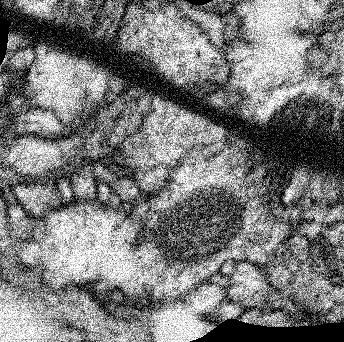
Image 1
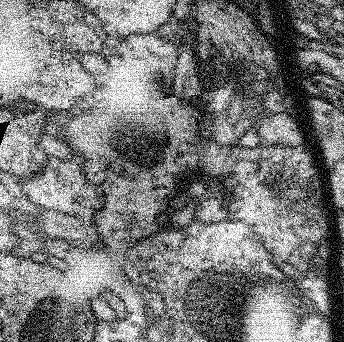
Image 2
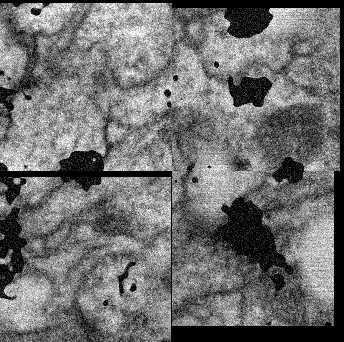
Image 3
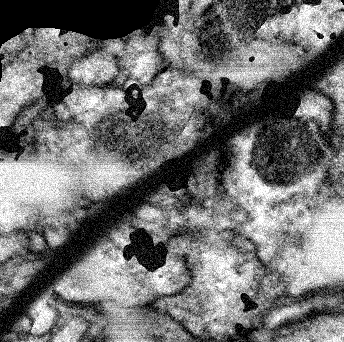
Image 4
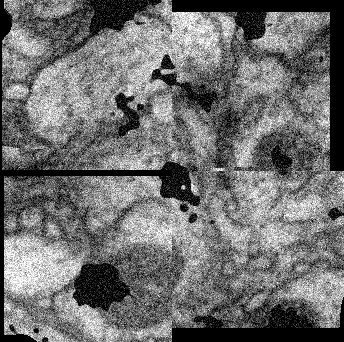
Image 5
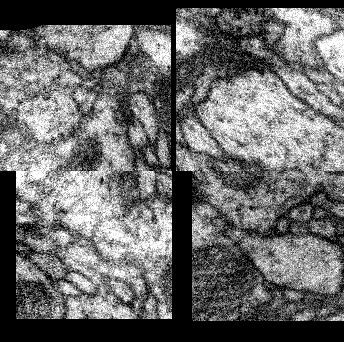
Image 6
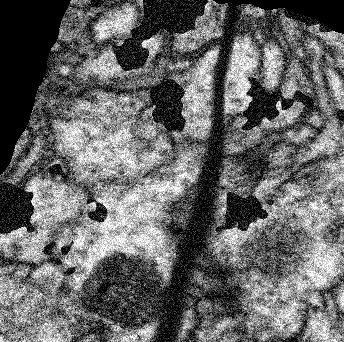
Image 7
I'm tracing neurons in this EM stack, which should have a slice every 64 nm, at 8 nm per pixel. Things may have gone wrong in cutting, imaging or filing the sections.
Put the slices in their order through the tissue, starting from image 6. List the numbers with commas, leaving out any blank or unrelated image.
6, 2, 5, 1, 4, 7, 3

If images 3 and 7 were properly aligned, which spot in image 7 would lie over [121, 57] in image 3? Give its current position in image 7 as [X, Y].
[147, 134]

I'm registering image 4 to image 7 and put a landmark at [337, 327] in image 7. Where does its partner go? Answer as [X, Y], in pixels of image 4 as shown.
[133, 54]

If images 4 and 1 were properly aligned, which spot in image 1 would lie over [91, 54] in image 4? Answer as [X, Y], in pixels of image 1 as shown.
[210, 315]

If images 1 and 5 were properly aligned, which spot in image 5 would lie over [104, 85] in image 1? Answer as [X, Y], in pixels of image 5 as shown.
[96, 127]

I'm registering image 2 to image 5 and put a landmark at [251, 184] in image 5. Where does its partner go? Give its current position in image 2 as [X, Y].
[146, 189]

